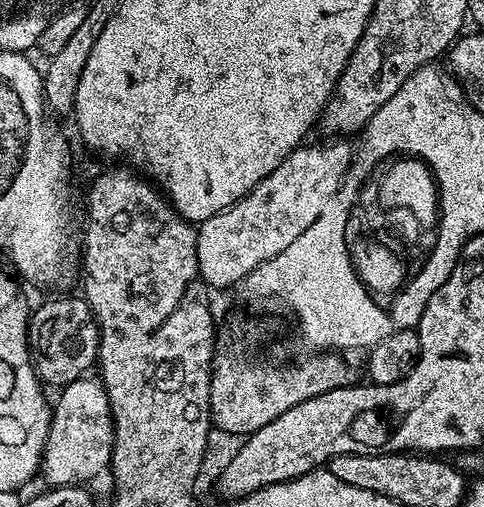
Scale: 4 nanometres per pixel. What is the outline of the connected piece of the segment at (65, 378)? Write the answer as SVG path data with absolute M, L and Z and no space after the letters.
M68 296L49 297L52 298L49 302L42 303L37 310L35 307L30 318L30 330L34 335L34 365L56 388L63 388L67 382L91 371L88 369L97 365L100 352L100 328L92 307L83 297L64 297Z

